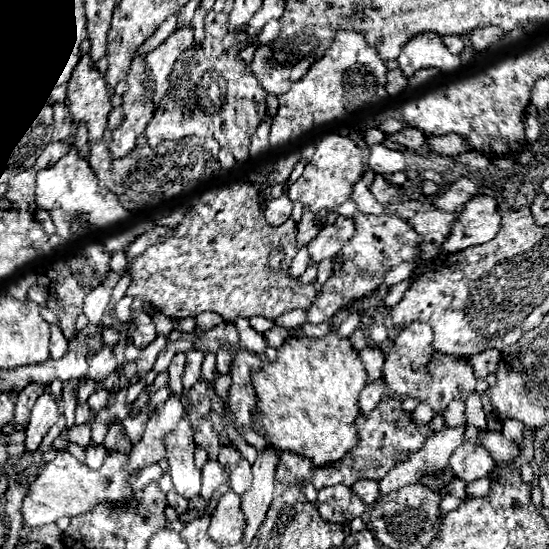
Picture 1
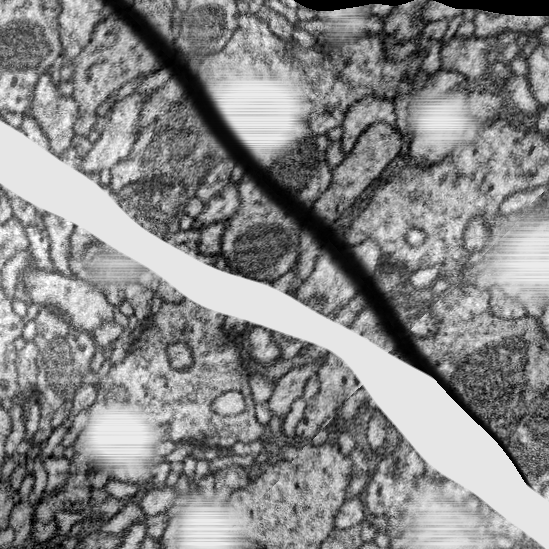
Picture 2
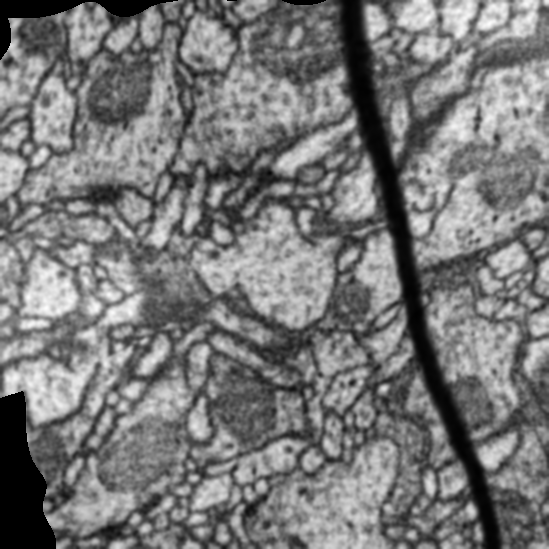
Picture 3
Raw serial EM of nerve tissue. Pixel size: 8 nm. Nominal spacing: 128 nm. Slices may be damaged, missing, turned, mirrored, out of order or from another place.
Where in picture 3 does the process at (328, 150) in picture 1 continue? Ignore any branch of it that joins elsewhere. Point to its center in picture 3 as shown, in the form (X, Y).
(379, 282)

